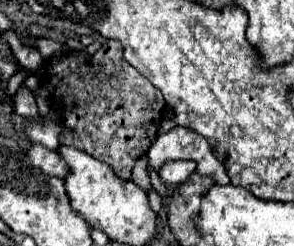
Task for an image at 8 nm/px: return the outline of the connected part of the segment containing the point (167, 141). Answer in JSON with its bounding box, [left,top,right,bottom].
[148,125,230,185]

